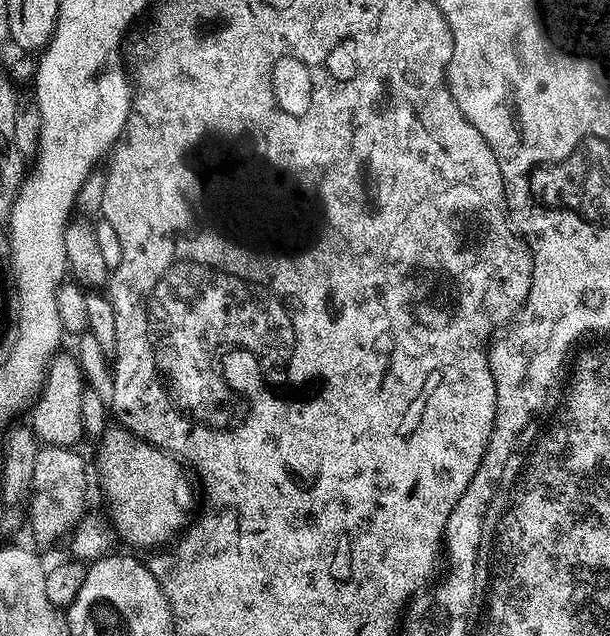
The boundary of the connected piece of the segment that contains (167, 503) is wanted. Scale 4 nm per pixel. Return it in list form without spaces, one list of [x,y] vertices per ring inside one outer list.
[[[122,426],[105,428],[98,443],[100,454],[96,458],[96,466],[100,470],[100,482],[104,486],[104,492],[112,499],[112,508],[116,511],[115,527],[119,537],[121,534],[126,543],[137,544],[140,548],[148,548],[151,544],[164,544],[172,535],[175,537],[184,524],[184,515],[192,508],[192,484],[188,481],[189,473],[182,467],[181,461],[167,452],[161,452],[153,444],[137,439]]]

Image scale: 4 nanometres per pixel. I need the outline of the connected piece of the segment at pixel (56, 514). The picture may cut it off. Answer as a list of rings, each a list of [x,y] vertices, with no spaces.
[[[54,444],[40,446],[37,450],[30,503],[26,512],[30,524],[32,520],[32,532],[40,544],[52,544],[59,536],[65,537],[85,515],[88,474],[84,470],[83,458],[76,451],[75,447],[63,448]]]

